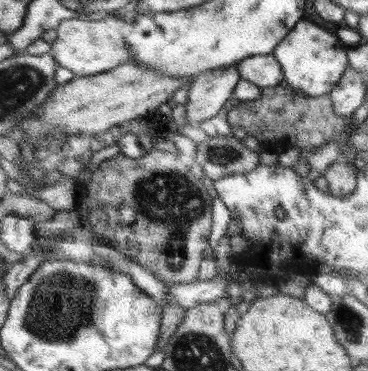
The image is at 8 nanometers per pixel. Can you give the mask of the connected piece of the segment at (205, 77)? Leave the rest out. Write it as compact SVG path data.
M237 64L195 76L189 86L185 105L187 123L200 123L226 109L239 81L241 76L237 72Z

